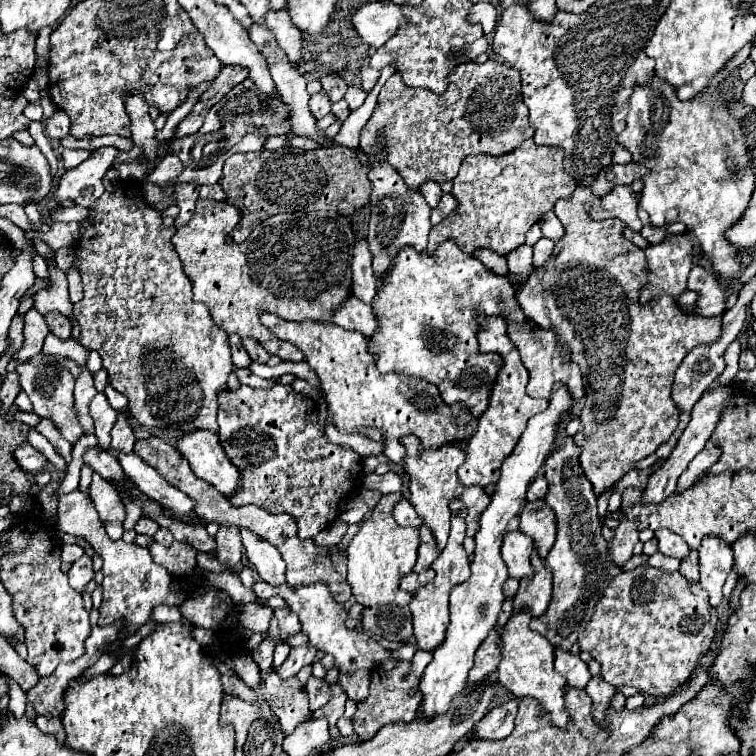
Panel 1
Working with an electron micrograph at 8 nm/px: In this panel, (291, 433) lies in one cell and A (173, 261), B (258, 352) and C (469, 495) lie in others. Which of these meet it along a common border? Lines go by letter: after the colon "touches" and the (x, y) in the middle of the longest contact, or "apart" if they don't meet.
A: touches (217, 409)
B: apart
C: apart

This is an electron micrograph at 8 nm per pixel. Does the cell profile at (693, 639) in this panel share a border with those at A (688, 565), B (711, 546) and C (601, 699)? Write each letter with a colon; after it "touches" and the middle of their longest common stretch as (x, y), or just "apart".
A: touches (686, 579)
B: touches (708, 595)
C: touches (608, 681)

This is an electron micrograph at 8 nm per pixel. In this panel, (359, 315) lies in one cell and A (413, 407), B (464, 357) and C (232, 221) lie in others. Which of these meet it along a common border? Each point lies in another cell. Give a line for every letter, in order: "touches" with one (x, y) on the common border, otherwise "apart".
A: touches (350, 329)
B: touches (376, 318)
C: touches (337, 306)

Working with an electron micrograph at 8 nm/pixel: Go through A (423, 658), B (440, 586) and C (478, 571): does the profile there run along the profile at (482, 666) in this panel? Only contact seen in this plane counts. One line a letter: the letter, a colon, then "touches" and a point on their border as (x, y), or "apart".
A: apart
B: apart
C: touches (474, 655)

